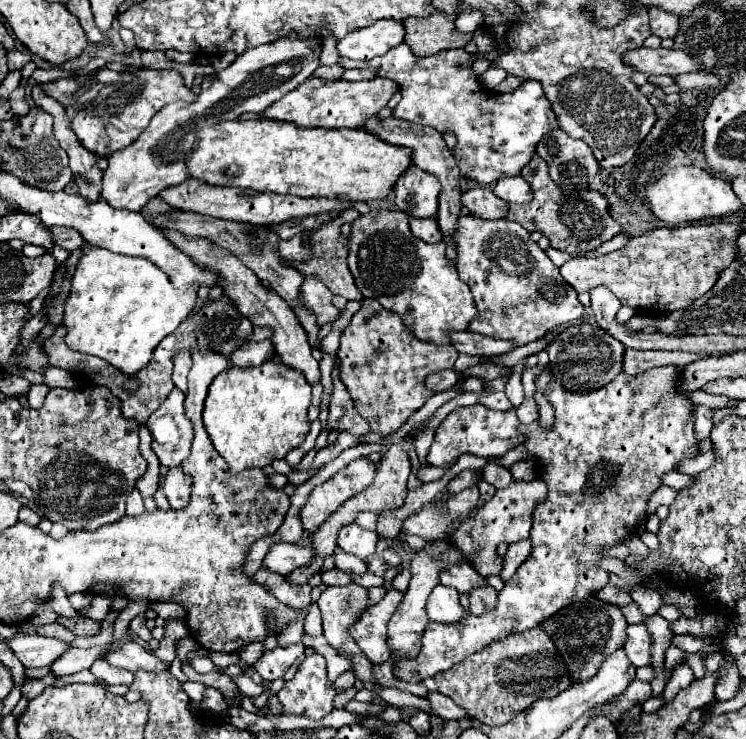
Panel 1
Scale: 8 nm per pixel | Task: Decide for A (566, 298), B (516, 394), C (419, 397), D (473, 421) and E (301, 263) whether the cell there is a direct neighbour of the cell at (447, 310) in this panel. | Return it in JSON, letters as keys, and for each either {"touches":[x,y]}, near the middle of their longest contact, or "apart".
{"A":{"touches":[471,294]},"B":"apart","C":{"touches":[405,322]},"D":"apart","E":{"touches":[351,272]}}

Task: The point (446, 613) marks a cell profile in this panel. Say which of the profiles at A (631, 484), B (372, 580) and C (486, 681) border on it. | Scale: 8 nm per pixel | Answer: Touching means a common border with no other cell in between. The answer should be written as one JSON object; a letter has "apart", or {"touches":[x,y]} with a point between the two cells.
{"A":{"touches":[449,623]},"B":"apart","C":"apart"}

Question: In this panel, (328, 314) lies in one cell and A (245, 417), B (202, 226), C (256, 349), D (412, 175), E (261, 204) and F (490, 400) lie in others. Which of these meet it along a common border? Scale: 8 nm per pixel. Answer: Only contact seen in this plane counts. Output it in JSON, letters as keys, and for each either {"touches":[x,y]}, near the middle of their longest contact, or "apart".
{"A":"apart","B":{"touches":[306,306]},"C":"apart","D":"apart","E":"apart","F":"apart"}

